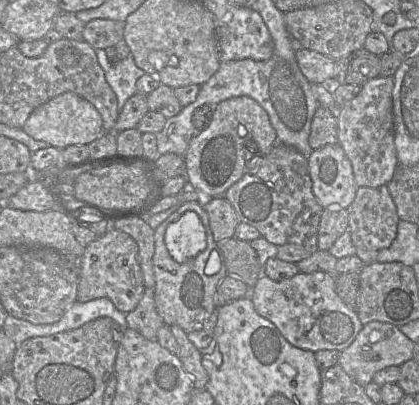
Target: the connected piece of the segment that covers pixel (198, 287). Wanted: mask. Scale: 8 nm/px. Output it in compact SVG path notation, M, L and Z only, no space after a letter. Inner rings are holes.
M187 201L180 205L177 213L196 212L205 228L207 246L195 259L186 263L176 262L168 252L165 245L165 233L167 226L174 221L174 214L171 214L154 230L155 251L153 255L153 271L155 277L154 299L158 314L165 325L177 325L188 331L199 326L200 322L216 312L215 293L220 282L228 275L225 261L219 266L219 271L213 275L206 275L205 265L213 250L222 253L217 247L212 230L209 225L208 214L200 201Z

